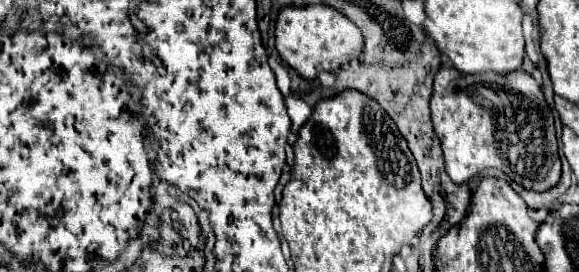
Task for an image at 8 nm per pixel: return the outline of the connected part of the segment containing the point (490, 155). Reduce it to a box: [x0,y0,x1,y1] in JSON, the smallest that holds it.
[431,66,561,192]

